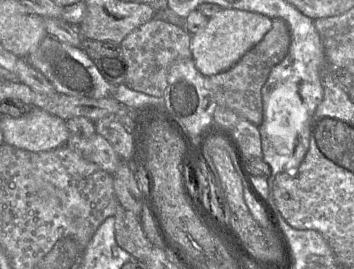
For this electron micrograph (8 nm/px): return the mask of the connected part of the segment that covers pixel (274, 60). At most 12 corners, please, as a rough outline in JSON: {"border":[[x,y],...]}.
{"border":[[282,18],[233,67],[206,77],[217,105],[260,127],[262,88],[287,56]]}

